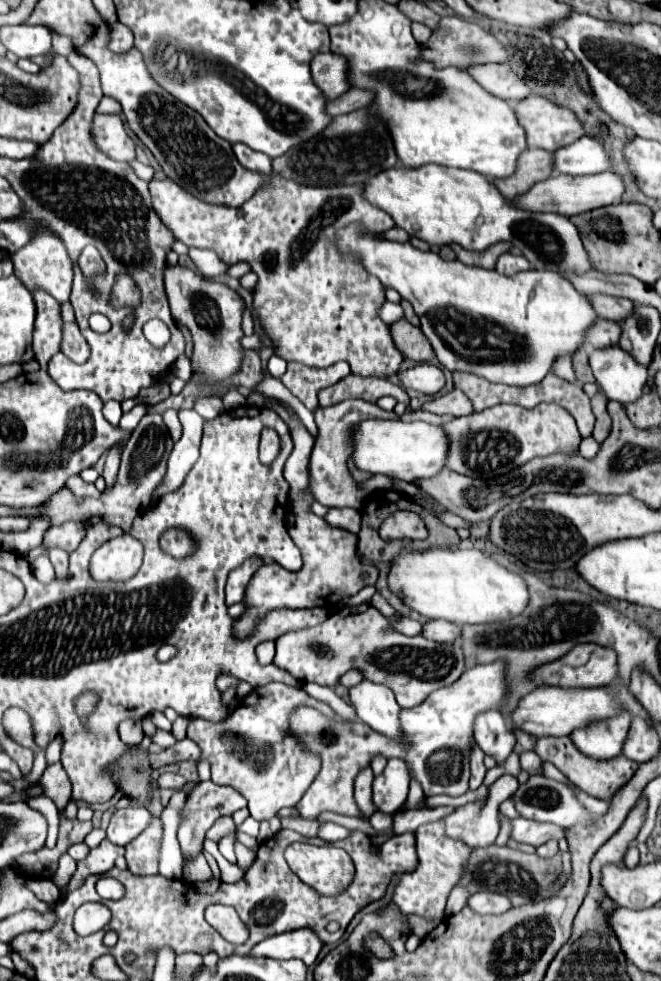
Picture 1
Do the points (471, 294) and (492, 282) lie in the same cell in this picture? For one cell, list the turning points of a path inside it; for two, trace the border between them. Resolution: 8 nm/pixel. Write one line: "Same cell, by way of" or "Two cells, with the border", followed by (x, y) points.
Same cell, by way of (481, 292)

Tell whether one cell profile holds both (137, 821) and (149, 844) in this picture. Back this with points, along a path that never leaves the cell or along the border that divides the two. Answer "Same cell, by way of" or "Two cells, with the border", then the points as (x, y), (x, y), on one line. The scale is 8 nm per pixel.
Two cells, with the border (125, 847), (129, 842), (135, 840), (145, 828), (149, 827), (153, 818)

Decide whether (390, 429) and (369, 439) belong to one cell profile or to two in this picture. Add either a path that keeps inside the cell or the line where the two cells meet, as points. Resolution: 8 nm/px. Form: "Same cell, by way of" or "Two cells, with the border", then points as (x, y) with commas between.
Same cell, by way of (379, 430)

